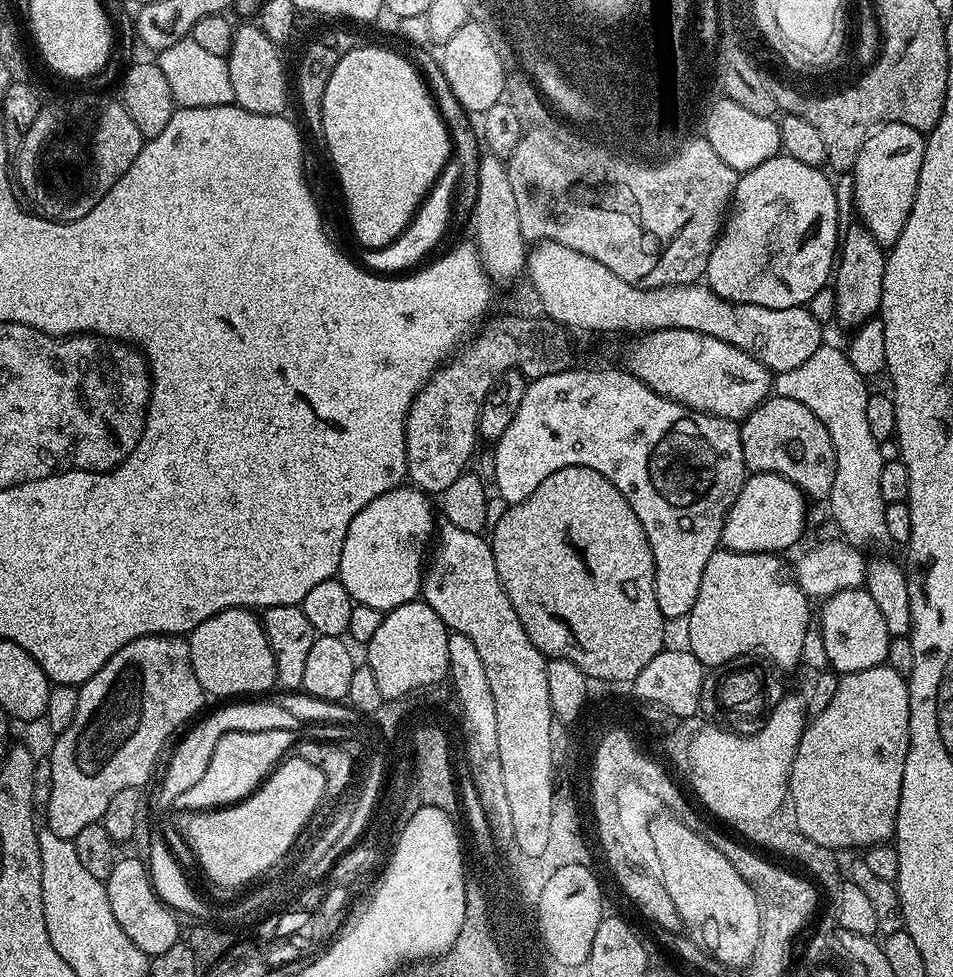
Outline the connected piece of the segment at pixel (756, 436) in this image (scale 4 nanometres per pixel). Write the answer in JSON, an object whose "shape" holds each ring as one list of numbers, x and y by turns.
{"shape":[[775,394,761,402,740,424,740,441,744,466,749,473,769,472,778,474,794,486,798,486,805,497,827,501,834,485,834,442,826,426,801,402]]}

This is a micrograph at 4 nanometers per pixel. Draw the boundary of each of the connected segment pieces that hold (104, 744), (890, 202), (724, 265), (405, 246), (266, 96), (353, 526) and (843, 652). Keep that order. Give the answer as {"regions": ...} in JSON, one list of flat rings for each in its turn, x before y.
{"regions":[[[139,636,122,646,122,650,118,650,118,654,114,654,98,674,94,674,94,678,79,685,74,722,55,737,56,745,50,753,52,789,46,809,47,831,58,834,58,838,75,840,78,830,103,821,106,806,110,806,114,794,131,788,144,788,160,760,160,751,169,747,168,739,172,735,175,737,197,715,195,712,203,706,204,700,206,693,194,674,187,639,180,636]],[[891,122,881,124,875,129,873,136,869,135,864,141,862,150,856,156,856,165,850,173,852,179,852,200,856,203,856,212,859,223,863,224,873,238,877,240,881,248,887,250,898,242,902,230,906,226,906,218,910,218,914,198,918,190,918,174,922,170,922,158,924,157,925,133,914,130,905,124,893,124]],[[781,154,762,162,762,166,754,166,754,170,737,179,730,211,708,259,706,284,714,294,732,303,787,309,807,306,814,294,833,279,842,223,840,204,827,175,827,171]],[[449,159,406,230,385,247,365,249,362,252,362,258,360,257,361,265,377,274,402,274,421,265,428,258,426,256,443,238,448,224,451,225,452,206,455,203,455,193,459,187,460,172,461,167,458,166,456,160]],[[244,22,232,34,232,49,227,54,230,70,230,86,234,90,234,101,239,107,254,114,279,116,285,111,290,96,290,76,284,73,280,61,281,49,260,29,259,23]],[[401,486,398,488,392,488,386,494,374,498,374,502,362,506,362,510,358,510,358,514,354,514,354,522,350,522,350,530,346,530,346,542,342,542,342,558,340,559,338,578,342,582,342,586,346,586,346,590,352,596,355,603,374,606,379,612,386,613,392,608,397,608,406,602,417,599,417,597,421,595,422,577,426,571,426,553,429,551,430,545,433,543,434,533,438,528,437,521,432,521,432,512,434,516,433,501,431,504,428,500,431,499,429,499,425,493,421,492,419,488,415,486]],[[863,587,844,589,823,601,818,627,822,642,826,642,826,658,837,673,847,674,858,670,870,670,888,659,886,618,882,618,874,598]]]}

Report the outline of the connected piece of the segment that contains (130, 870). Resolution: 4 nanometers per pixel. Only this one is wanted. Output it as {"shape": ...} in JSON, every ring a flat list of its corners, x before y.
{"shape":[[132,856,117,859,114,870,110,870,110,878,104,881,104,889,110,898,110,910,114,910,114,918,118,918,118,926,126,930,130,942,149,958,166,954,166,950,180,939,182,929,176,921,177,913,160,900,143,859,135,860]]}

